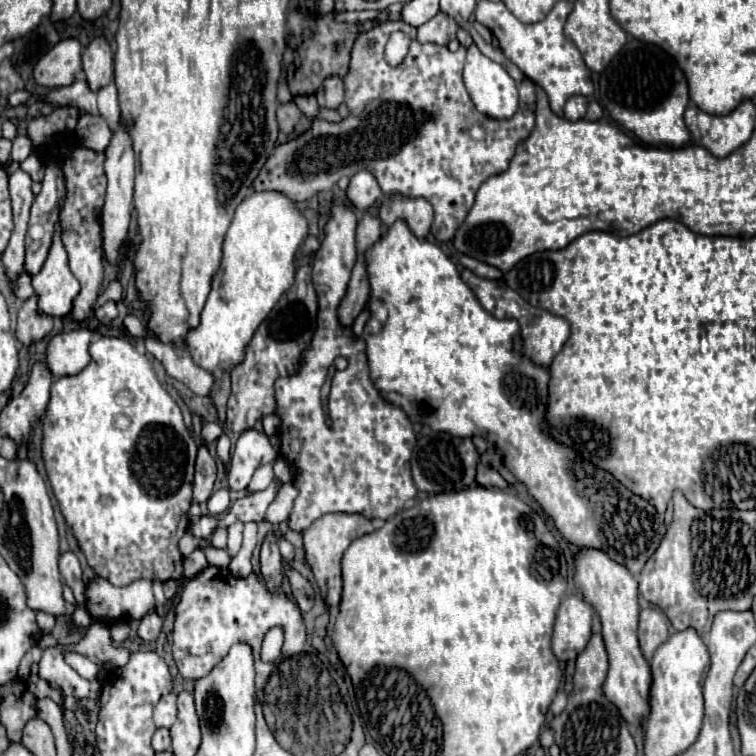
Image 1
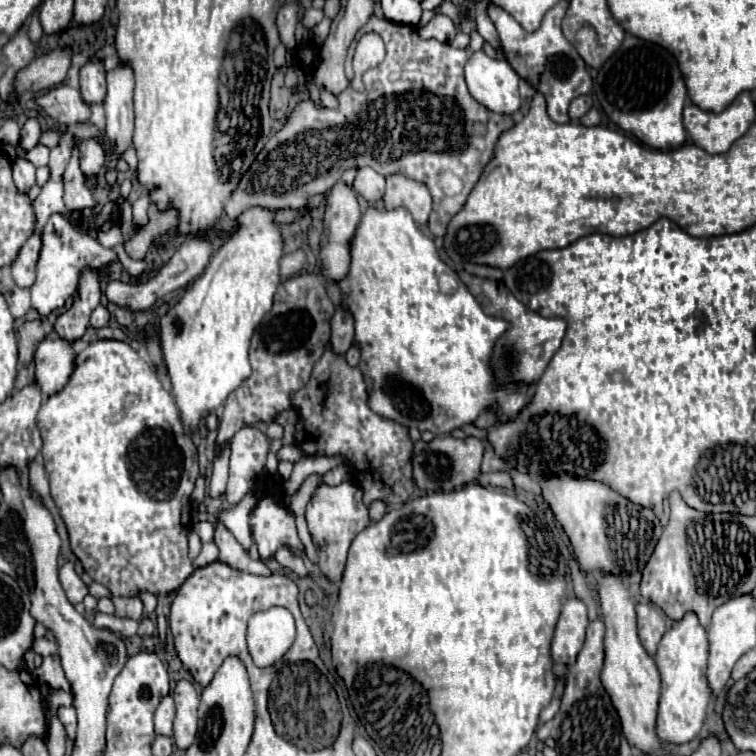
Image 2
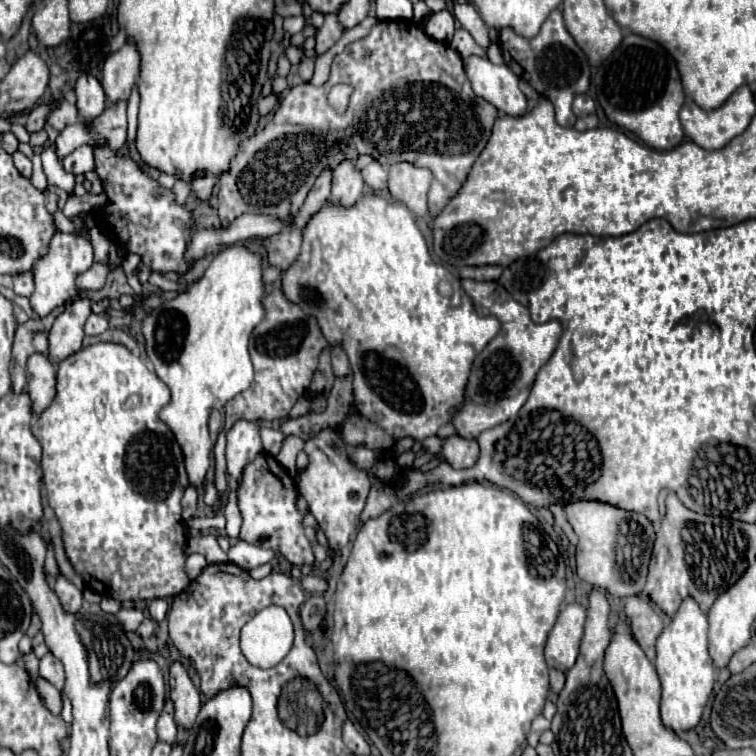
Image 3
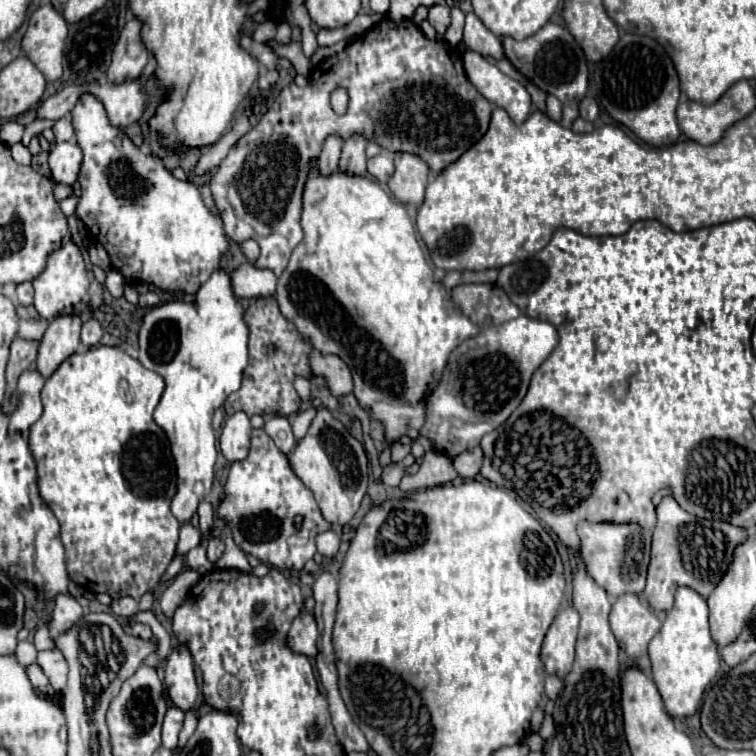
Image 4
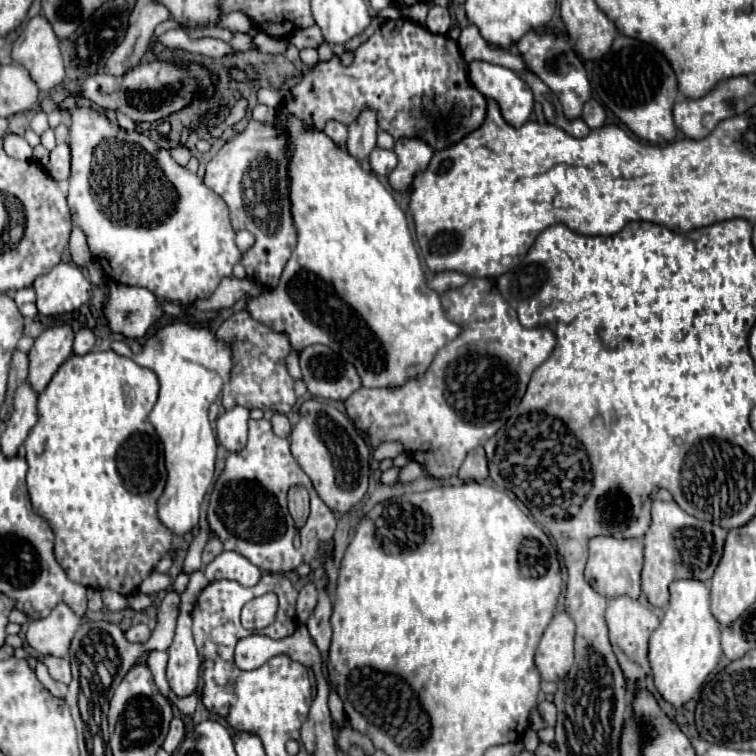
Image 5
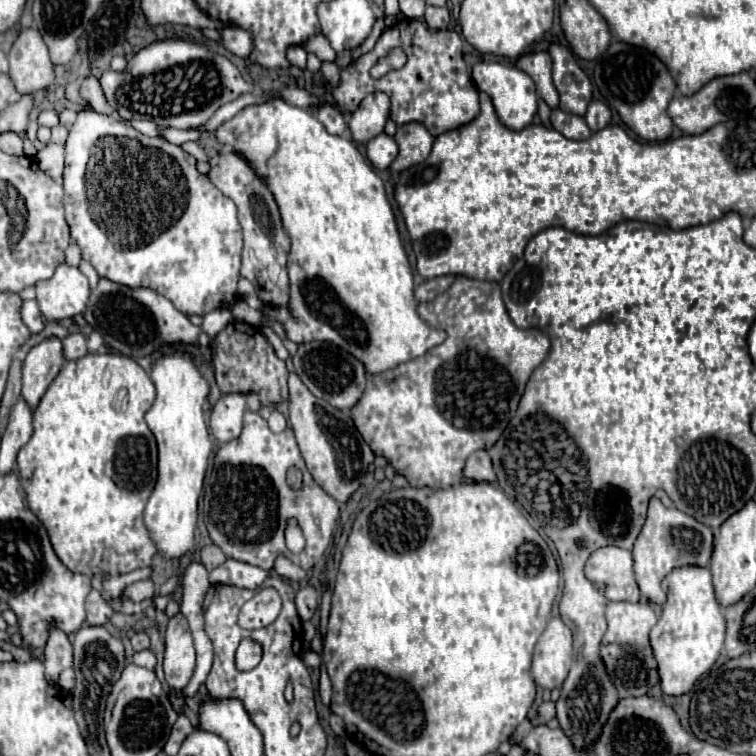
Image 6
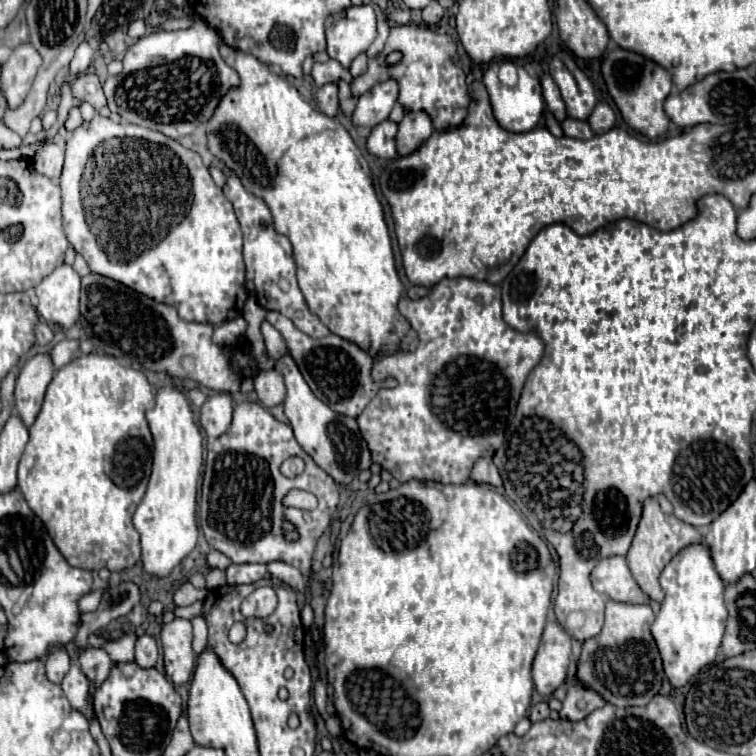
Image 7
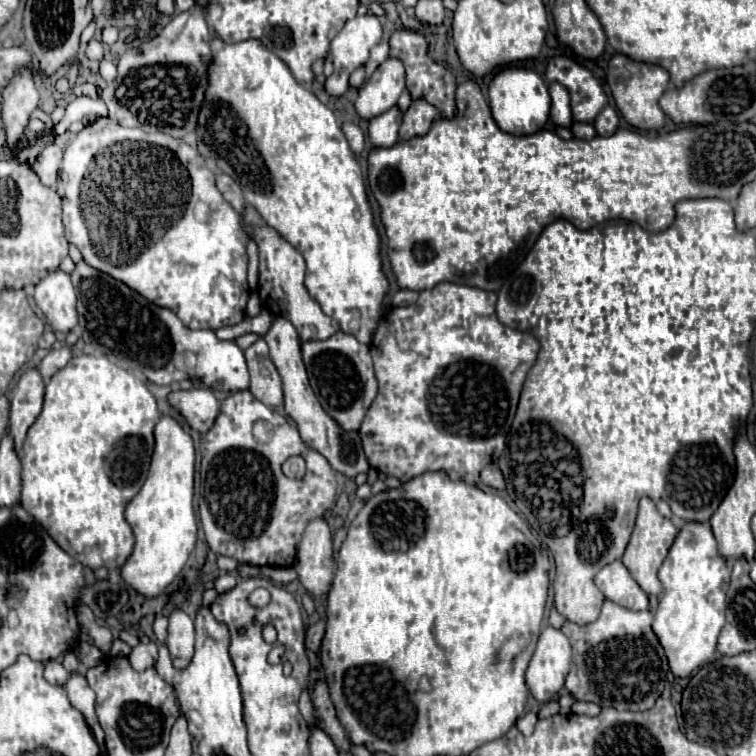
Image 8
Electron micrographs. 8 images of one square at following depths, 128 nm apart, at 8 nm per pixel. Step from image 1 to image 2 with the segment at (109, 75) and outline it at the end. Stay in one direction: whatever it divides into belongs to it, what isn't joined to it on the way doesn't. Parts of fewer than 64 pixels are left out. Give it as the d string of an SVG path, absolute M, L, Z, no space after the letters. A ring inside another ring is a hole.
M92 60L80 68L80 94L86 104L102 104L106 96L106 72L100 60Z

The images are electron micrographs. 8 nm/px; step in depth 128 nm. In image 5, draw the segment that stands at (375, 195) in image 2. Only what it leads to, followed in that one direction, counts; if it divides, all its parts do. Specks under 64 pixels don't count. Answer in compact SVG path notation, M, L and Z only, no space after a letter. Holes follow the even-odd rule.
M374 148L370 154L370 166L374 170L374 174L378 176L388 176L398 164L398 158L394 154L394 150L384 150L384 148Z

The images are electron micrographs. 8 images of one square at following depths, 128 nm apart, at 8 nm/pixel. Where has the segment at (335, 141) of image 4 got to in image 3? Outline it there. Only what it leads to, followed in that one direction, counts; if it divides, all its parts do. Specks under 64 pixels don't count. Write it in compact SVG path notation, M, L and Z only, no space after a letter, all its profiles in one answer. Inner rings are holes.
M328 168L322 170L322 174L316 178L312 190L308 192L308 198L306 198L302 210L300 210L298 216L294 218L294 224L296 224L298 228L304 228L304 226L306 226L306 220L310 220L310 216L312 216L314 212L318 212L318 208L320 208L322 204L326 204L326 200L330 198L330 180L332 180L332 172L330 172Z

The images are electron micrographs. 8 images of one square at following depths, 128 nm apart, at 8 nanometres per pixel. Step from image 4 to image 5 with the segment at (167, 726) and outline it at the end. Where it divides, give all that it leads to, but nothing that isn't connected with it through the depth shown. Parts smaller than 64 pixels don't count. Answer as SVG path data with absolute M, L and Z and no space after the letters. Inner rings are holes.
M174 718L172 724L170 724L170 732L168 732L162 748L172 754L178 748L178 744L182 742L182 738L184 738L184 722L182 722L182 718Z

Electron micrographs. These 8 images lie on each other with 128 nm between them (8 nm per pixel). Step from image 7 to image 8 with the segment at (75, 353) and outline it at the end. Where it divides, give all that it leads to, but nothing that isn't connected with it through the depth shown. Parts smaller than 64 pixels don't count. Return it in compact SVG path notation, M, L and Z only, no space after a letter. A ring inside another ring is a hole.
M68 346L50 350L50 352L44 356L44 360L40 362L40 366L38 366L38 372L42 374L44 382L48 382L54 372L58 372L60 368L64 368L70 358L72 358L72 350L70 350Z

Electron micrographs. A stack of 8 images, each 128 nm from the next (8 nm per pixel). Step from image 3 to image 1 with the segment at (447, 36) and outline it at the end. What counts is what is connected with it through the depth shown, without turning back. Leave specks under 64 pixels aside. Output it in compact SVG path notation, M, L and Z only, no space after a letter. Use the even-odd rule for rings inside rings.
M438 12L434 18L430 18L426 24L418 28L418 42L434 42L434 44L448 44L452 38L456 38L458 24L452 16Z

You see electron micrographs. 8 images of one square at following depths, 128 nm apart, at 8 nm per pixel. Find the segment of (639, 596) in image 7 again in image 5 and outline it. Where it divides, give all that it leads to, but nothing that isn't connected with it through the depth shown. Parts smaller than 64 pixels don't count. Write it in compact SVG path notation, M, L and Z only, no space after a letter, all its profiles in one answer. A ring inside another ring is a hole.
M598 536L590 540L590 558L584 570L590 586L606 596L640 596L640 570L642 570L642 542L640 540L614 540L612 536Z

